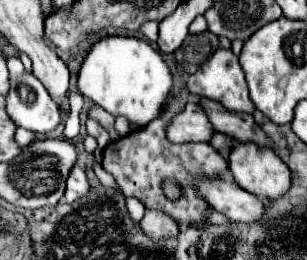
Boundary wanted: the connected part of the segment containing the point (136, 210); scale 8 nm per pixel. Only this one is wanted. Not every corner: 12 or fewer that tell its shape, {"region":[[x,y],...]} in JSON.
{"region":[[127,198],[127,210],[133,222],[143,218],[145,206]]}

